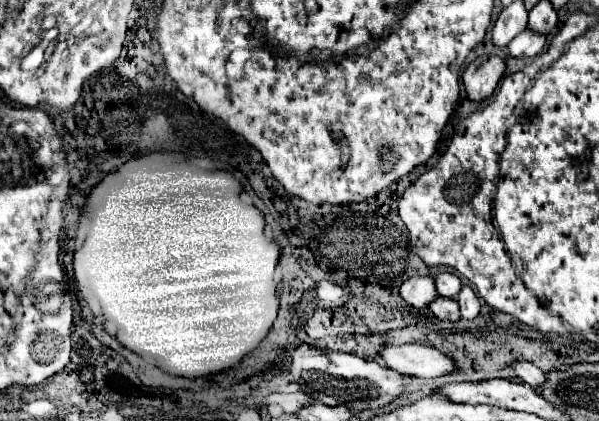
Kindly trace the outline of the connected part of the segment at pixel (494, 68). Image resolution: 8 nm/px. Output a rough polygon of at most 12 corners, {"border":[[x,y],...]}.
{"border":[[498,55],[474,59],[462,75],[468,97],[492,95],[504,75]]}

